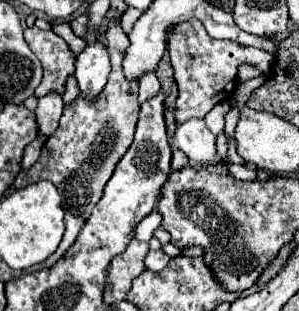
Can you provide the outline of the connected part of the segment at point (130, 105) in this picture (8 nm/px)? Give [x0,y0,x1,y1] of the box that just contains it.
[22,21,140,267]

